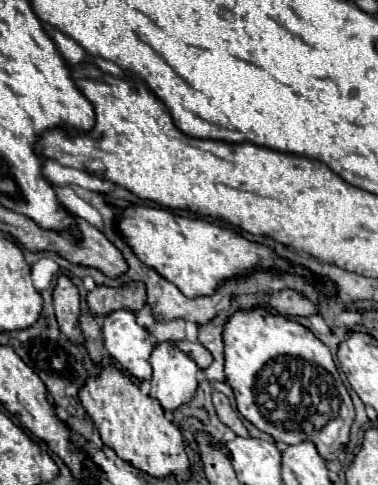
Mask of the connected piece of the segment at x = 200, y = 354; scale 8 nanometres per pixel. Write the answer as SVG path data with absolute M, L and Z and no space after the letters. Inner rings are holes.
M183 339L183 341L177 341L175 345L177 345L183 353L187 353L187 355L197 363L199 369L205 369L205 367L209 367L209 365L213 363L213 355L211 355L199 341L191 343L191 341Z

